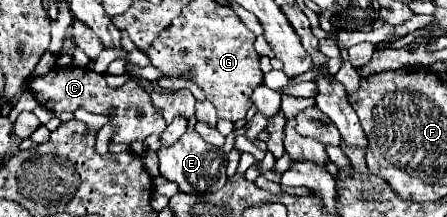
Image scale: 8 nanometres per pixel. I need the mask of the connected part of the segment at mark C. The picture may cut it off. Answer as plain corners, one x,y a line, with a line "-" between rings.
67,65
67,67
55,67
51,69
47,75
43,77
29,77
27,81
29,91
33,91
35,99
47,109
47,111
77,111
77,109
85,109
89,113
101,113
107,115
109,109
115,109
115,127
117,127
117,135
115,135
115,143
133,143
133,141
143,141
145,137
157,133
161,135
165,131
165,121
161,117
161,109
157,109
151,103
149,93
135,81
127,81
125,85
121,85
119,89
111,89
105,83
105,77
95,73
89,67
75,67
75,65

